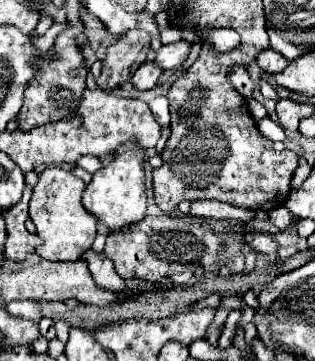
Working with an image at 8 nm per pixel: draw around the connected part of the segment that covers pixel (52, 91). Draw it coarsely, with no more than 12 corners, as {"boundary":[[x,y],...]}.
{"boundary":[[64,29],[54,51],[40,61],[16,115],[22,131],[72,113],[86,87],[86,67],[74,37]]}

